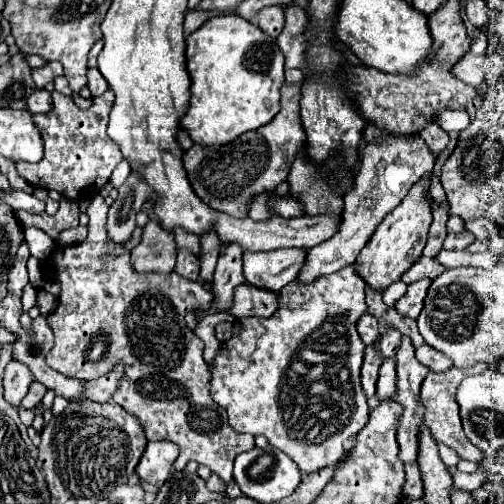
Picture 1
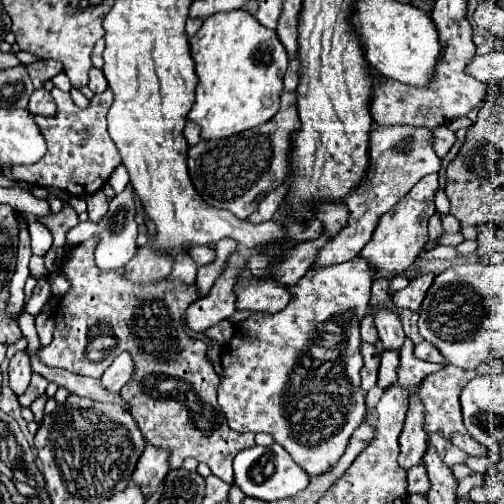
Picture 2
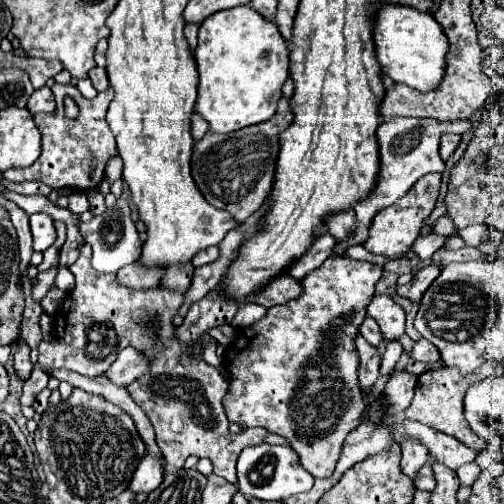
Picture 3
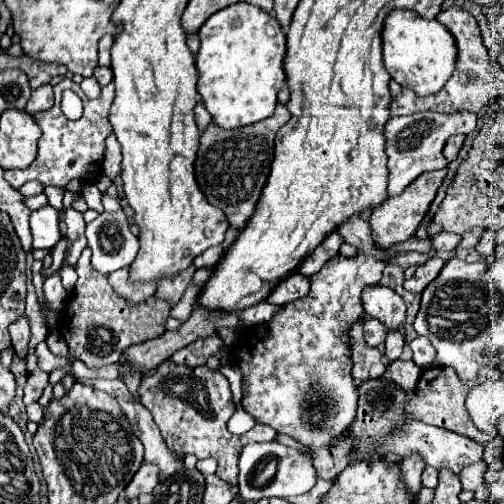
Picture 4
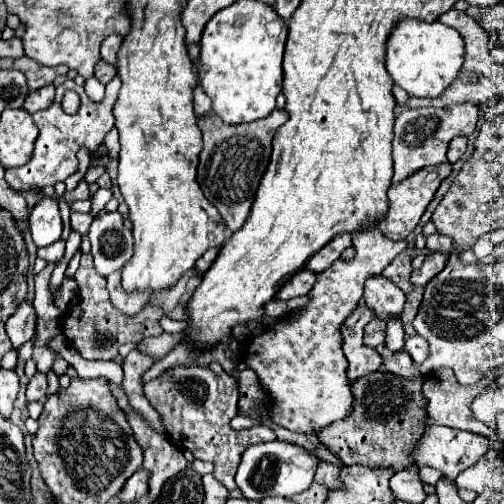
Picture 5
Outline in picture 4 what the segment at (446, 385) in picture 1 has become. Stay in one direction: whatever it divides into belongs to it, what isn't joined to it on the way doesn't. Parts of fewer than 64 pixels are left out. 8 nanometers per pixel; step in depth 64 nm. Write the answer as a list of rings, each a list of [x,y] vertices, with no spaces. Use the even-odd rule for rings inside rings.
[[[430,368],[430,370],[422,372],[422,378],[416,386],[416,398],[412,400],[412,404],[408,404],[408,412],[416,420],[422,420],[426,424],[434,424],[434,426],[464,434],[476,442],[486,444],[490,440],[490,436],[474,426],[474,422],[468,416],[466,404],[464,404],[472,386],[474,386],[474,382],[462,382],[456,376],[454,368]]]

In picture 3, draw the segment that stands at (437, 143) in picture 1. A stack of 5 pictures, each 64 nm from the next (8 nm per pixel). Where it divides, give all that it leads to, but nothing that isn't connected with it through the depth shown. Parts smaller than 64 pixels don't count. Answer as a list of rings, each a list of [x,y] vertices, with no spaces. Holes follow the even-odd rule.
[[[446,134],[444,136],[444,140],[440,142],[440,156],[444,156],[444,160],[448,160],[454,154],[454,150],[460,144],[460,138],[462,138],[460,134]]]

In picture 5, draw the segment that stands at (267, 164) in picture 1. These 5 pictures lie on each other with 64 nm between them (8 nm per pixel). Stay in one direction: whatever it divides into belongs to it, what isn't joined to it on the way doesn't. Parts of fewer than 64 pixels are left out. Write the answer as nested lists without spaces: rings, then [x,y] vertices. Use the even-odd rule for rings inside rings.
[[[278,108],[270,116],[248,124],[226,124],[214,112],[198,118],[198,128],[204,136],[204,152],[200,152],[198,164],[198,184],[232,232],[236,232],[250,214],[260,178],[270,160],[270,142],[286,120],[288,114]]]

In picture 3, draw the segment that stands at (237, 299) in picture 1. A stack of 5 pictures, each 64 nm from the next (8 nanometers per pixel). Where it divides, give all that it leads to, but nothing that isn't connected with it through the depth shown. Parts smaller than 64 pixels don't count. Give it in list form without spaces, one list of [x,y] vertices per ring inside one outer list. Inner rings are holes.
[[[284,274],[284,276],[272,280],[272,284],[268,284],[268,288],[264,288],[264,292],[260,292],[260,296],[256,296],[256,304],[272,308],[276,304],[286,304],[288,300],[298,298],[302,292],[304,292],[302,282],[296,278],[292,280],[292,276]]]

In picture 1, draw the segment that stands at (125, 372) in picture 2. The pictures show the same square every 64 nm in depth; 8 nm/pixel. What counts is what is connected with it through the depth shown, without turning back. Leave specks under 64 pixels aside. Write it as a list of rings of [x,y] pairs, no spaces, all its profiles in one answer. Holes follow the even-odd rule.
[[[116,364],[108,374],[86,384],[86,388],[88,388],[86,398],[94,400],[94,402],[108,402],[114,396],[122,378],[124,378],[124,364]]]

